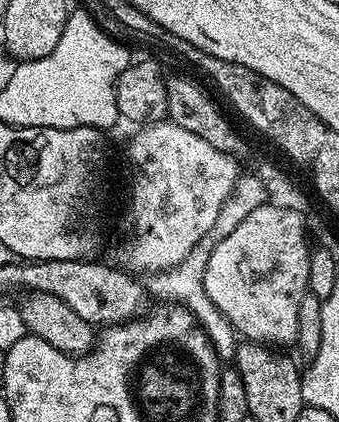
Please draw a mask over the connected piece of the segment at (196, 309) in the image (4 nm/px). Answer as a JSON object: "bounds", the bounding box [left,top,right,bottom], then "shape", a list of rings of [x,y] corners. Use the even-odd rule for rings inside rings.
{"bounds":[149,242,241,365],"shape":[[[210,242],[198,243],[189,253],[189,257],[185,257],[185,261],[181,261],[177,266],[169,268],[168,271],[152,274],[150,276],[151,287],[149,283],[149,291],[150,294],[152,291],[155,295],[161,295],[159,297],[162,300],[177,303],[186,311],[191,311],[199,326],[203,328],[204,333],[209,337],[209,341],[215,350],[215,356],[219,359],[220,364],[227,365],[234,360],[241,339],[236,332],[235,326],[216,309],[213,301],[209,301],[209,295],[205,293],[203,288],[205,265],[211,256],[211,249],[212,244]]]}

